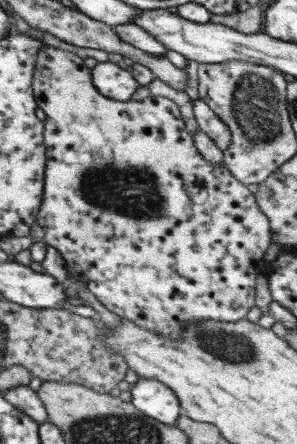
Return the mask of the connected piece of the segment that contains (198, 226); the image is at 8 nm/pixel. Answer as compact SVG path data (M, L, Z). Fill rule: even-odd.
M45 45L36 55L33 92L37 107L47 115L43 123L44 144L47 145L44 198L36 221L44 230L46 245L55 247L61 253L68 275L85 285L109 311L145 329L167 336L169 339L180 338L184 327L189 322L201 320L236 322L245 319L251 307L255 306L255 279L258 275L255 265L257 264L257 267L261 265L261 261L264 260L263 255L272 243L271 224L258 206L254 193L241 183L223 163L213 165L198 153L194 147L193 135L187 131L175 102L160 96L150 96L143 100L129 102L108 99L95 89L91 81L91 70L85 66L83 58L73 52L53 46Z

